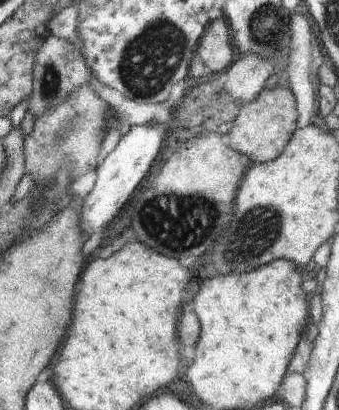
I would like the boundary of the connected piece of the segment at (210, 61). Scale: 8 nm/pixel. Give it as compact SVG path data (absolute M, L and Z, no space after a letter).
M225 18L211 21L196 47L196 58L202 61L205 67L209 68L212 72L223 72L233 63L233 47L231 47L229 42L230 36L231 31Z

